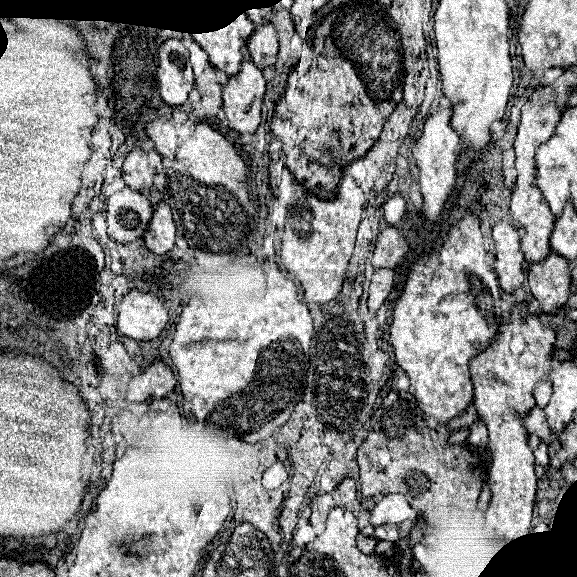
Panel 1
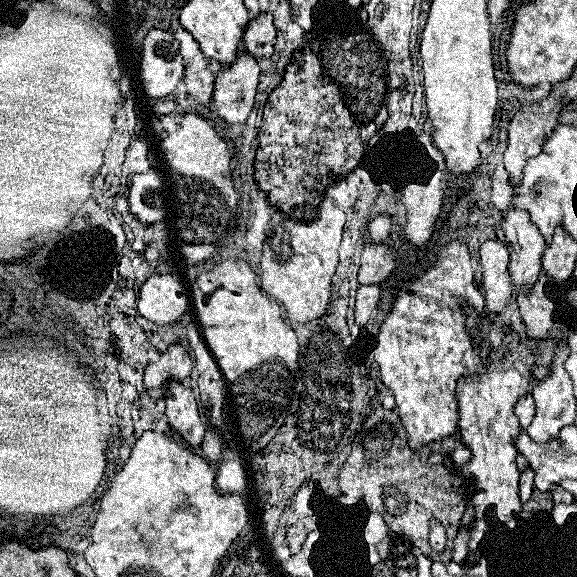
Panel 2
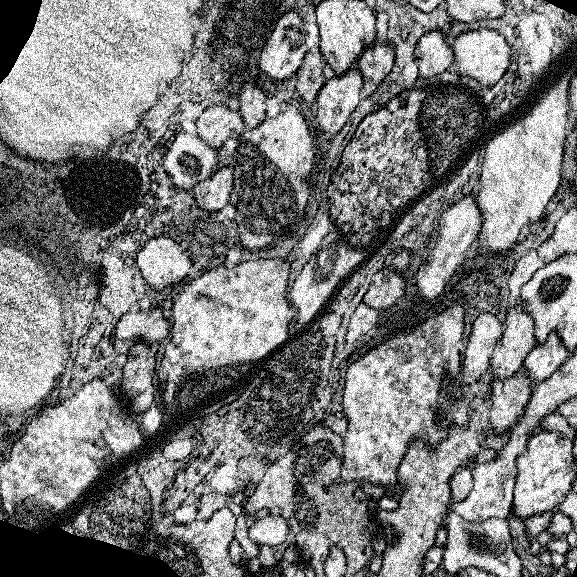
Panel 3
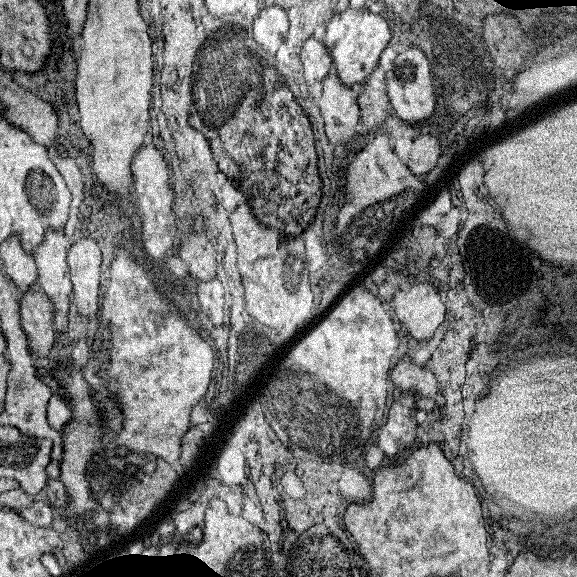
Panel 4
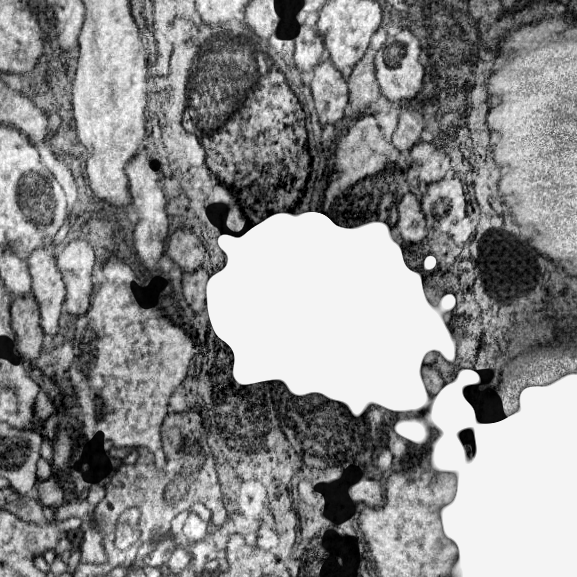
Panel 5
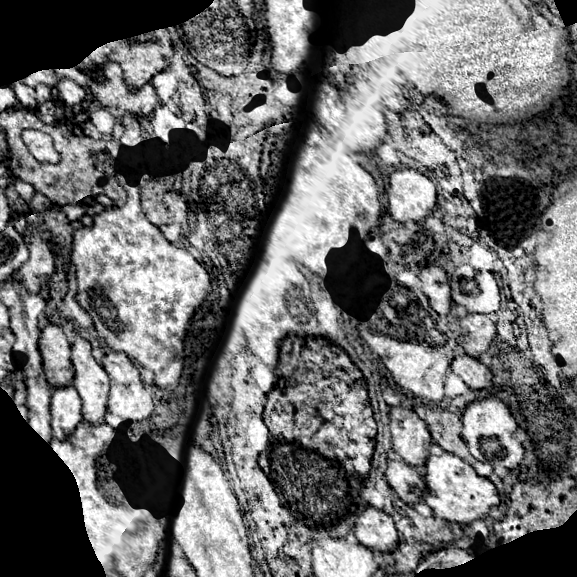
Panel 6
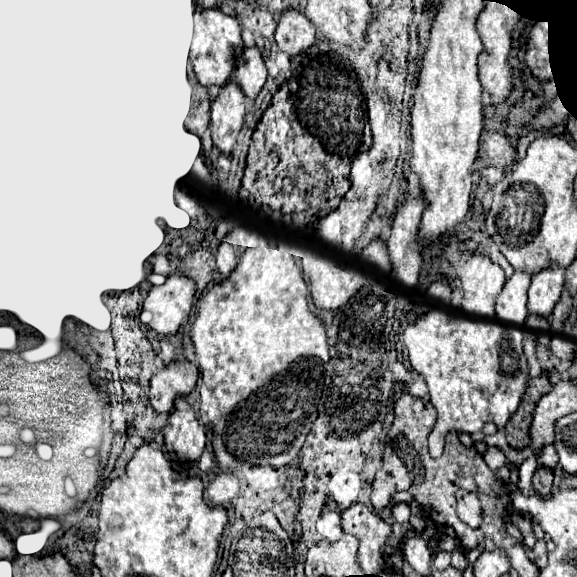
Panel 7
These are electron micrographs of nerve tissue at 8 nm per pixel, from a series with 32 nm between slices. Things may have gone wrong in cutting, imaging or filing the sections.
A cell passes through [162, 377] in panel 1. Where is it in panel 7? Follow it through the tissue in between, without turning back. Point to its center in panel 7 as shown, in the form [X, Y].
[179, 378]

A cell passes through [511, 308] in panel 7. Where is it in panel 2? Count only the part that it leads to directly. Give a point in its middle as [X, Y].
[528, 245]

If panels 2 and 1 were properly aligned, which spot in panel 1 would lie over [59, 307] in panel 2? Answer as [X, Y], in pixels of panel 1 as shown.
[42, 326]

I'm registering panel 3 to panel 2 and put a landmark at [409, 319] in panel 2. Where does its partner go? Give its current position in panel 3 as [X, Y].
[391, 356]

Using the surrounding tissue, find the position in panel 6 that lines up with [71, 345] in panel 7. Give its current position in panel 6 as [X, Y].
[484, 125]

